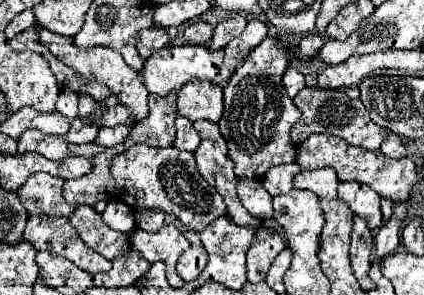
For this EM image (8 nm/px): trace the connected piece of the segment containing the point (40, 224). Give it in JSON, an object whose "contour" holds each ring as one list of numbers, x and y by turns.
{"contour":[[28,217,24,239,30,241,38,251,58,253,90,273,110,271,112,267,112,263,106,257,90,249,80,239,80,235,74,229,70,229,66,217]]}

